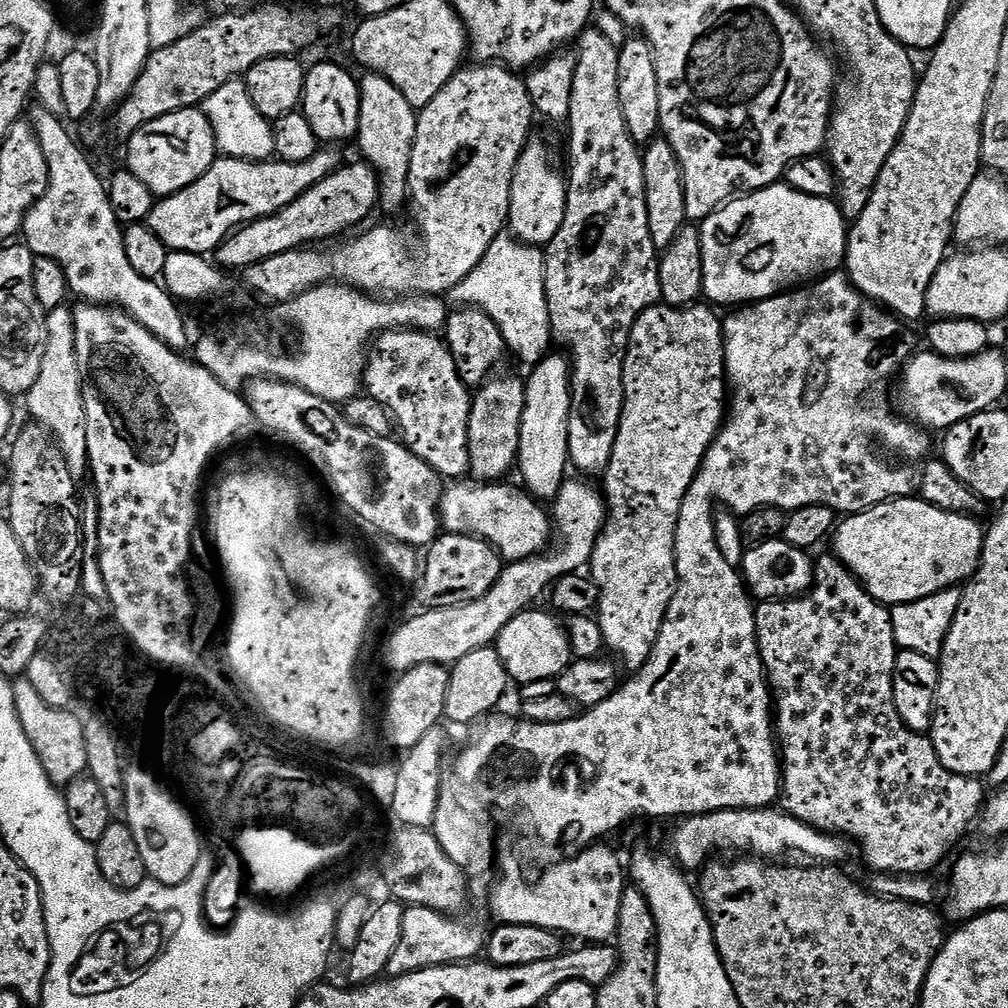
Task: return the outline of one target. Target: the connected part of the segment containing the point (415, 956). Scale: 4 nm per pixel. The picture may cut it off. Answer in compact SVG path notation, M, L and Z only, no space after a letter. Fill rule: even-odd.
M409 907L402 918L402 939L398 942L398 950L390 957L387 975L389 977L401 976L417 972L430 966L442 966L443 964L463 964L477 959L476 956L485 951L486 932L480 928L467 928L460 918L449 918L443 912L436 912L433 908Z

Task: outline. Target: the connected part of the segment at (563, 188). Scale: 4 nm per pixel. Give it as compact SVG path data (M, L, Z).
M537 138L529 139L524 153L514 166L514 178L510 186L510 210L507 227L512 228L511 235L525 246L546 246L558 234L562 218L566 218L566 198L568 186L563 171L552 165L552 156L548 148Z

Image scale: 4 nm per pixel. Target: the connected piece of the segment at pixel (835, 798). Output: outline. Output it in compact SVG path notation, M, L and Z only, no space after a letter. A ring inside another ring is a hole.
M828 554L818 560L818 583L807 594L786 600L765 600L757 603L755 609L756 641L774 697L774 731L782 761L783 811L820 832L835 834L841 838L847 838L849 841L857 840L860 843L860 852L864 855L865 862L873 868L873 873L899 874L901 876L931 873L931 868L967 834L968 827L971 824L973 827L977 823L986 803L985 781L974 776L963 776L946 770L946 766L942 766L942 762L934 750L931 739L927 735L911 732L902 722L902 718L894 706L892 675L898 649L894 638L891 611L879 600L873 598L858 577L834 554Z

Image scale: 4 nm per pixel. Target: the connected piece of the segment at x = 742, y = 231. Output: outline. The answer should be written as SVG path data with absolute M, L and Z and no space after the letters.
M777 182L768 188L737 196L713 216L708 216L699 225L699 230L702 238L704 296L713 305L743 306L778 296L837 271L845 263L848 254L850 224L835 199L814 198L789 188L787 183Z

